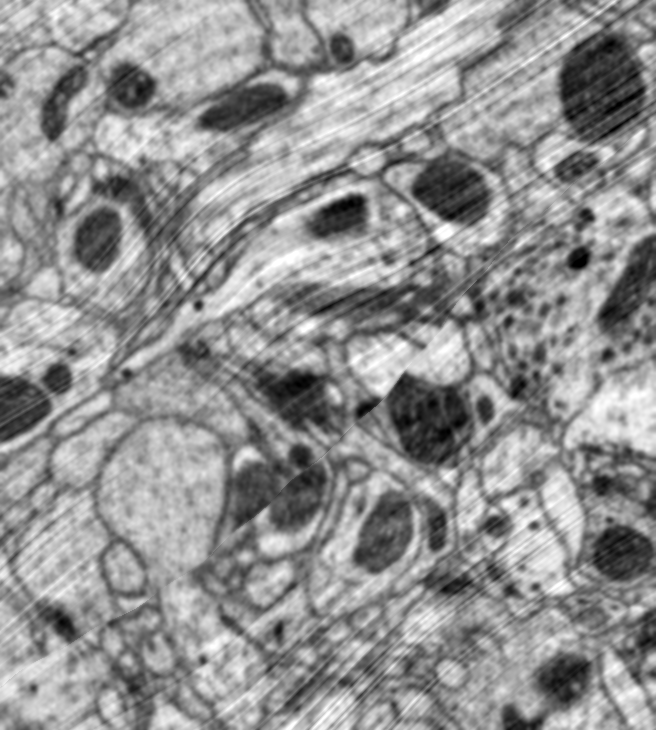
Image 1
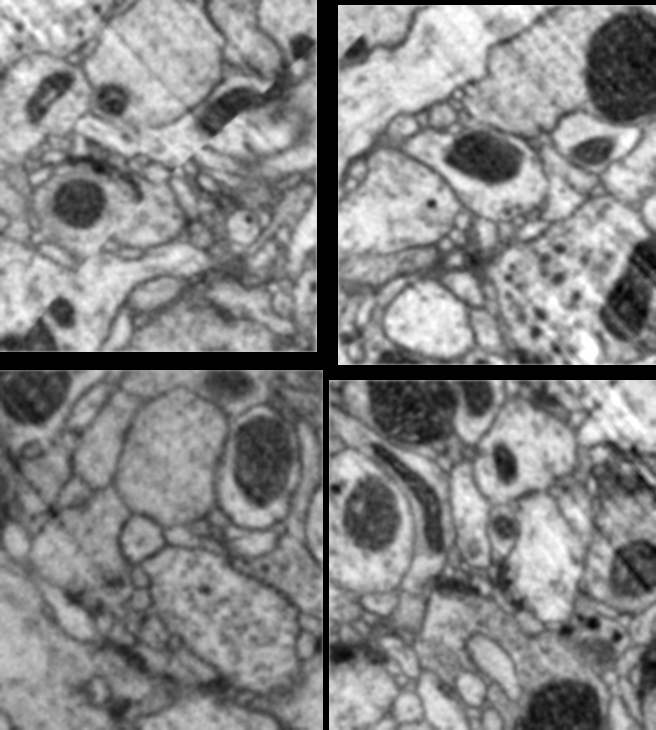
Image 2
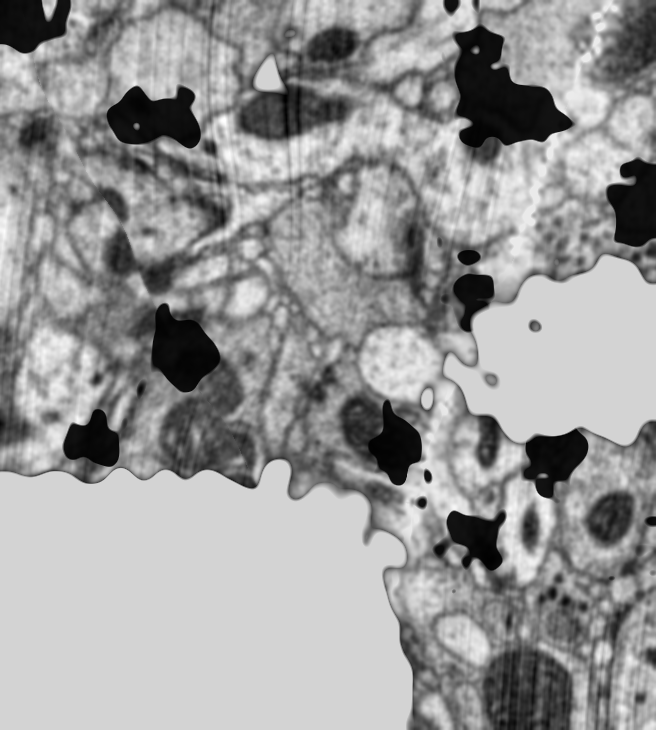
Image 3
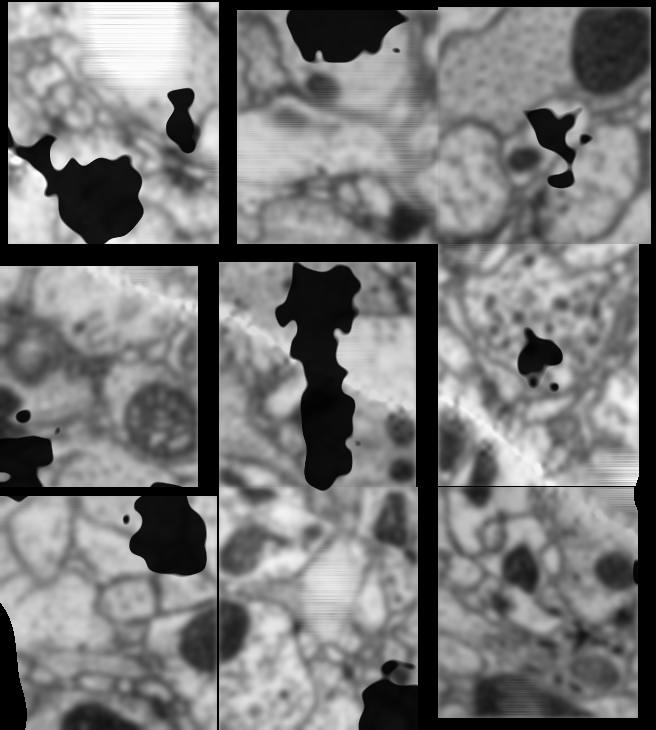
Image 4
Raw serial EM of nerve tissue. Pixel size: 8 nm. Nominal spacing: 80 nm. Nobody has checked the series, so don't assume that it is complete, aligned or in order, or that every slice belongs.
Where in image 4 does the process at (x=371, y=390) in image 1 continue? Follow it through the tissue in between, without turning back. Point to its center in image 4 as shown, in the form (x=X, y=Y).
(x=385, y=357)

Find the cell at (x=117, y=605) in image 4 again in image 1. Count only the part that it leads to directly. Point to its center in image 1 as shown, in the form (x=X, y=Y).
(x=124, y=571)

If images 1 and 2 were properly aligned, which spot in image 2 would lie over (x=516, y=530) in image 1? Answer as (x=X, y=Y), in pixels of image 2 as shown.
(x=523, y=533)

